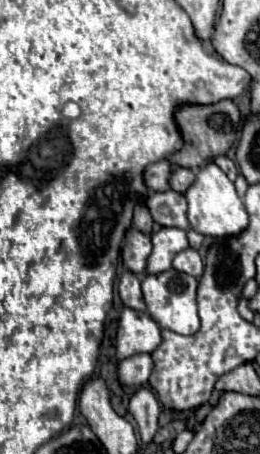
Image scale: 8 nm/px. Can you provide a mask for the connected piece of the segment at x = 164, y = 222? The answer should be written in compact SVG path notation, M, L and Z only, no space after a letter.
M174 190L148 194L146 206L152 220L160 226L176 226L184 230L190 226L186 218L186 198Z

